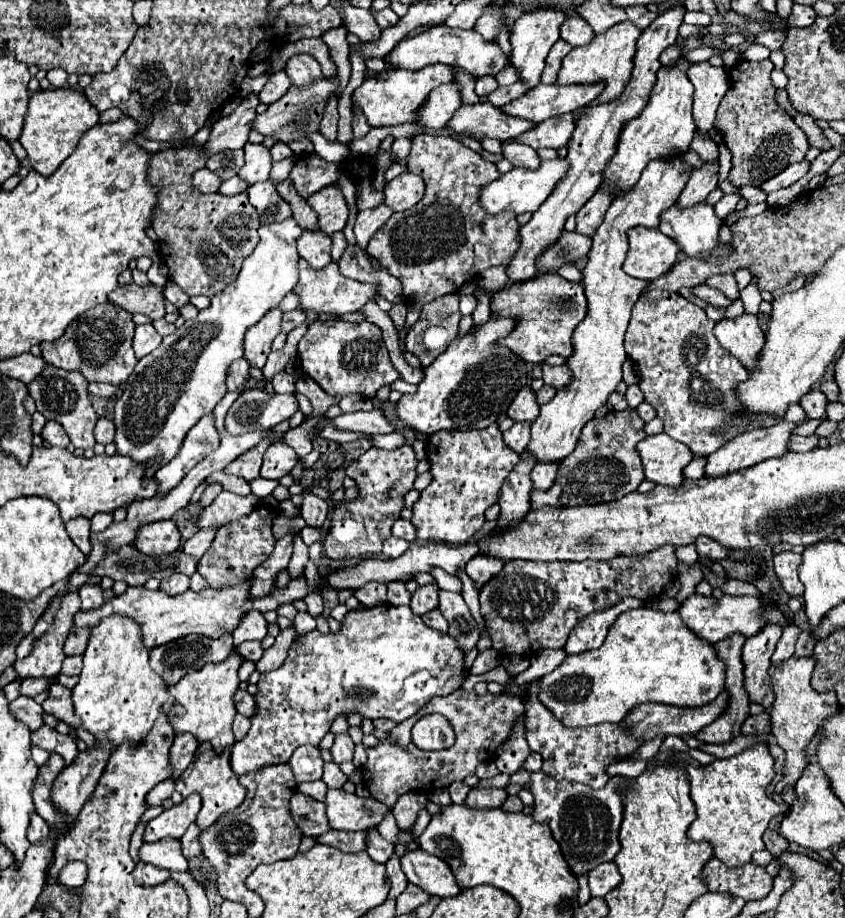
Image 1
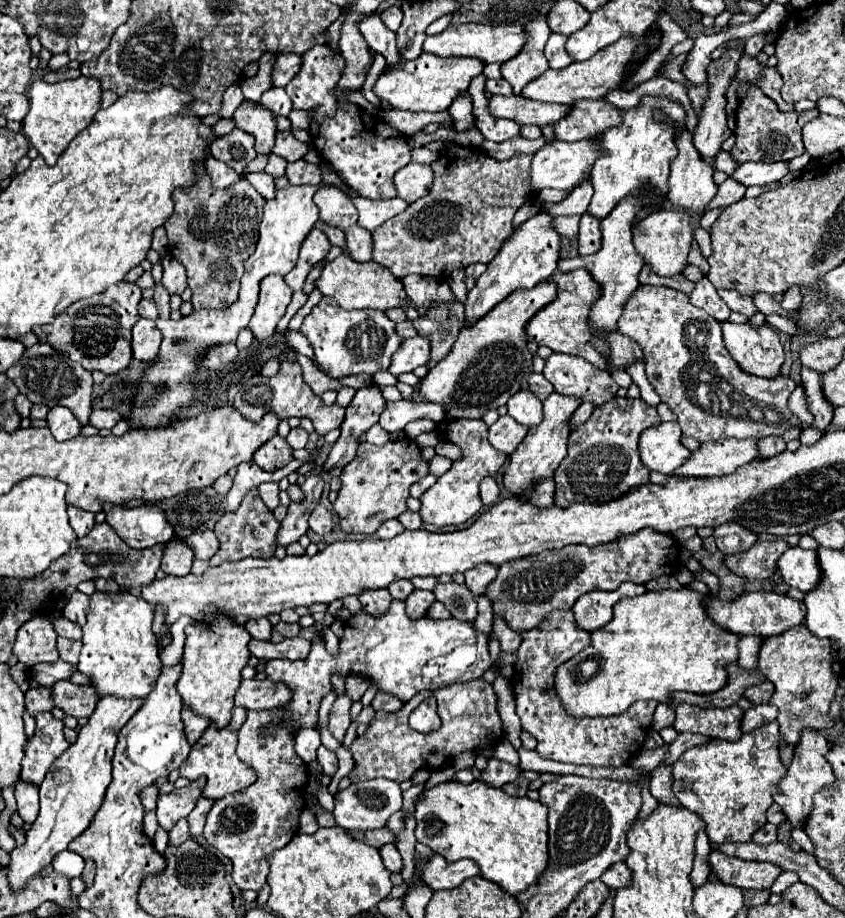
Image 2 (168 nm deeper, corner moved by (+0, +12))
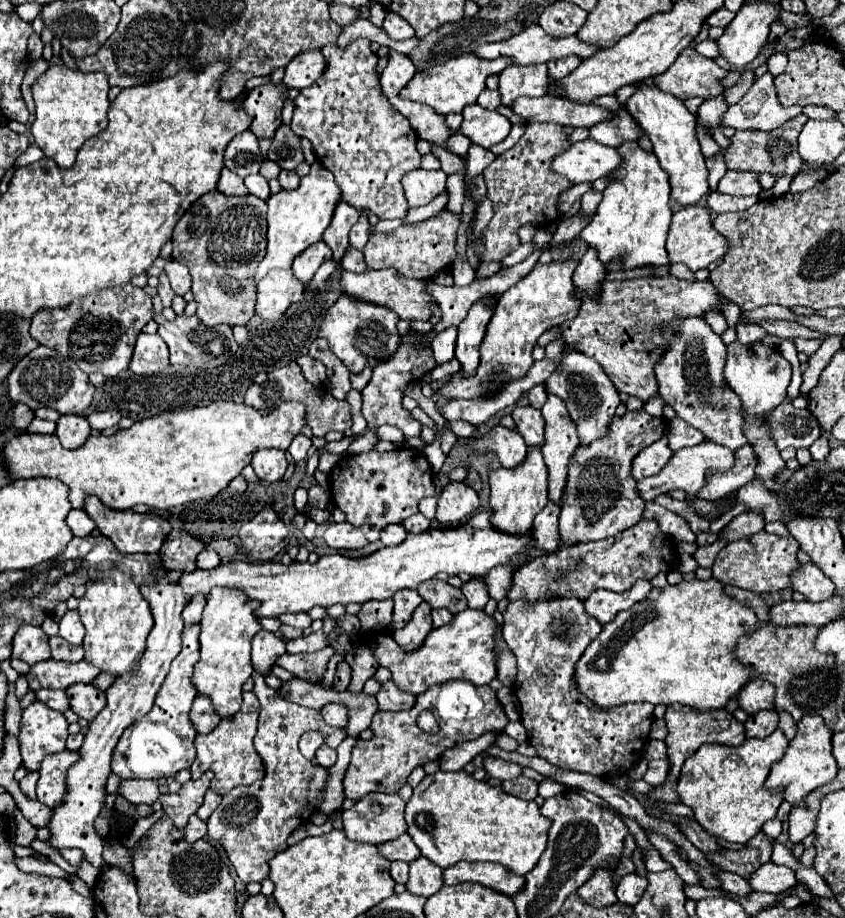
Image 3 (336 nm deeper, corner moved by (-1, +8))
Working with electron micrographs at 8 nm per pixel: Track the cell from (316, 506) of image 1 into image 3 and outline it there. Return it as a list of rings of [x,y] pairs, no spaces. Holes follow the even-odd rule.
[[[347,521],[345,523],[329,523],[325,527],[325,533],[323,533],[325,541],[329,547],[333,549],[363,549],[369,541],[365,539],[365,535],[349,525]]]

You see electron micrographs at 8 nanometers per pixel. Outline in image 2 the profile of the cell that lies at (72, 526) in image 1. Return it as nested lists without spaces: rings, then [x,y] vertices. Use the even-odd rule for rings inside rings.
[[[68,507],[68,517],[72,529],[78,533],[78,537],[84,537],[94,527],[94,515],[76,507]]]

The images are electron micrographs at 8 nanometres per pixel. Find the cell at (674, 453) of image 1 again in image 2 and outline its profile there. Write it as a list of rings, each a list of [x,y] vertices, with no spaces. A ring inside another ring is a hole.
[[[676,421],[648,427],[640,435],[640,459],[650,471],[672,475],[690,455],[682,445],[682,431]]]

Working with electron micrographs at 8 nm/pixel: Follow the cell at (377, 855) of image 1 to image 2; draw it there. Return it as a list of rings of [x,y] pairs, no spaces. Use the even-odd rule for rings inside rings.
[[[384,845],[378,851],[380,851],[380,857],[382,857],[384,865],[390,871],[402,871],[402,857],[400,857],[400,853],[398,853],[398,849],[394,845]]]

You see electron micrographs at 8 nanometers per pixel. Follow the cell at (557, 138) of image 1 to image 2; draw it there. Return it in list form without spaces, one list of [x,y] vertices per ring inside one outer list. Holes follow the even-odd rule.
[[[580,99],[570,105],[570,111],[556,121],[554,135],[560,141],[582,141],[602,135],[606,129],[620,125],[618,109],[606,99]]]

